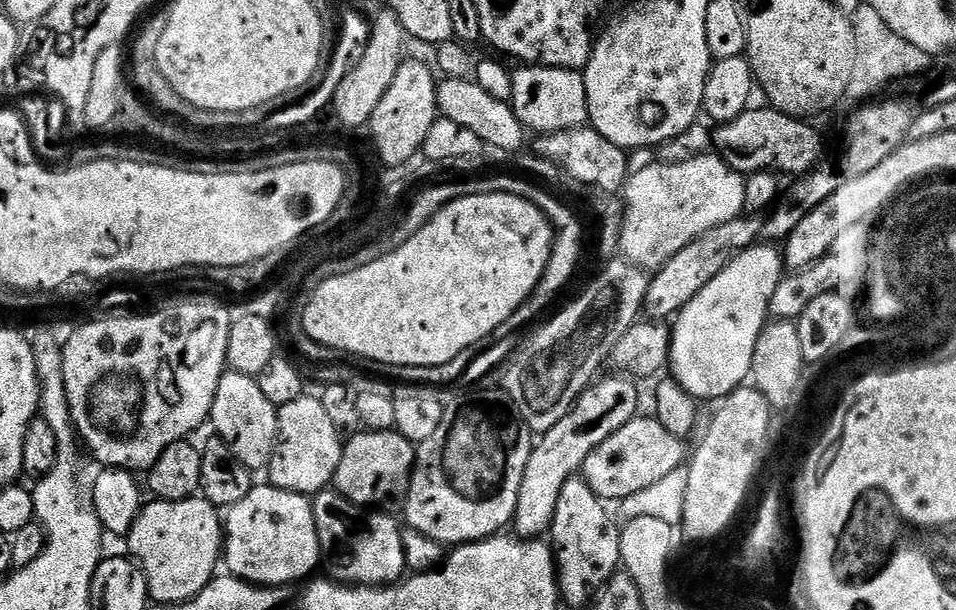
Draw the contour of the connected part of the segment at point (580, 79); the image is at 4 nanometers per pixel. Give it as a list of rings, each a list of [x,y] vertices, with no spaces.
[[[524,64],[512,72],[513,94],[511,106],[514,114],[523,122],[525,129],[536,131],[536,134],[561,132],[571,128],[582,128],[589,123],[588,99],[583,71],[574,68],[555,68],[545,64]]]

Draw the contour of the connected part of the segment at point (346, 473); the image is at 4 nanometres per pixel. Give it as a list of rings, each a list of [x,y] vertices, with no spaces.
[[[361,430],[345,443],[342,462],[338,462],[334,488],[355,504],[365,506],[396,504],[400,506],[408,497],[412,466],[415,463],[416,448],[399,432]]]

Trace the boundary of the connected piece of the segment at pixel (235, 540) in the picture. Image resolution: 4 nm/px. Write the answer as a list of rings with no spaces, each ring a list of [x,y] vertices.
[[[267,482],[257,483],[242,502],[227,509],[222,560],[225,565],[228,563],[231,575],[265,588],[296,586],[307,581],[322,564],[312,500]]]

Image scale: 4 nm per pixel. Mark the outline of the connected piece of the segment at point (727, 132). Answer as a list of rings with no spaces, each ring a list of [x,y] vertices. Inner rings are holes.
[[[771,106],[748,110],[712,132],[712,148],[735,172],[751,174],[776,169],[799,178],[821,163],[820,151],[824,148],[819,134],[808,124],[811,123],[807,119],[788,116]]]

